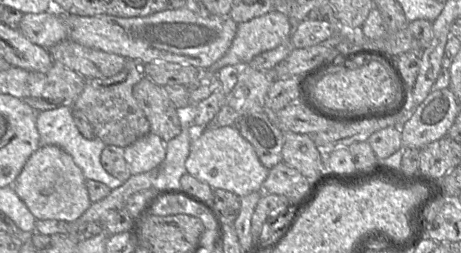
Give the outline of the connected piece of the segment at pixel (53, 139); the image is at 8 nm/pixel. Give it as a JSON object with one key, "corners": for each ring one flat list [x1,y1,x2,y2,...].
{"corners":[[64,106,38,112,36,126,40,136,41,145,55,145,66,151,80,167,86,180,102,182,111,190,120,187,124,183,110,175,103,168,101,164,101,153,106,144,98,137,95,137,94,139,86,139,81,135,74,123,72,107]]}

